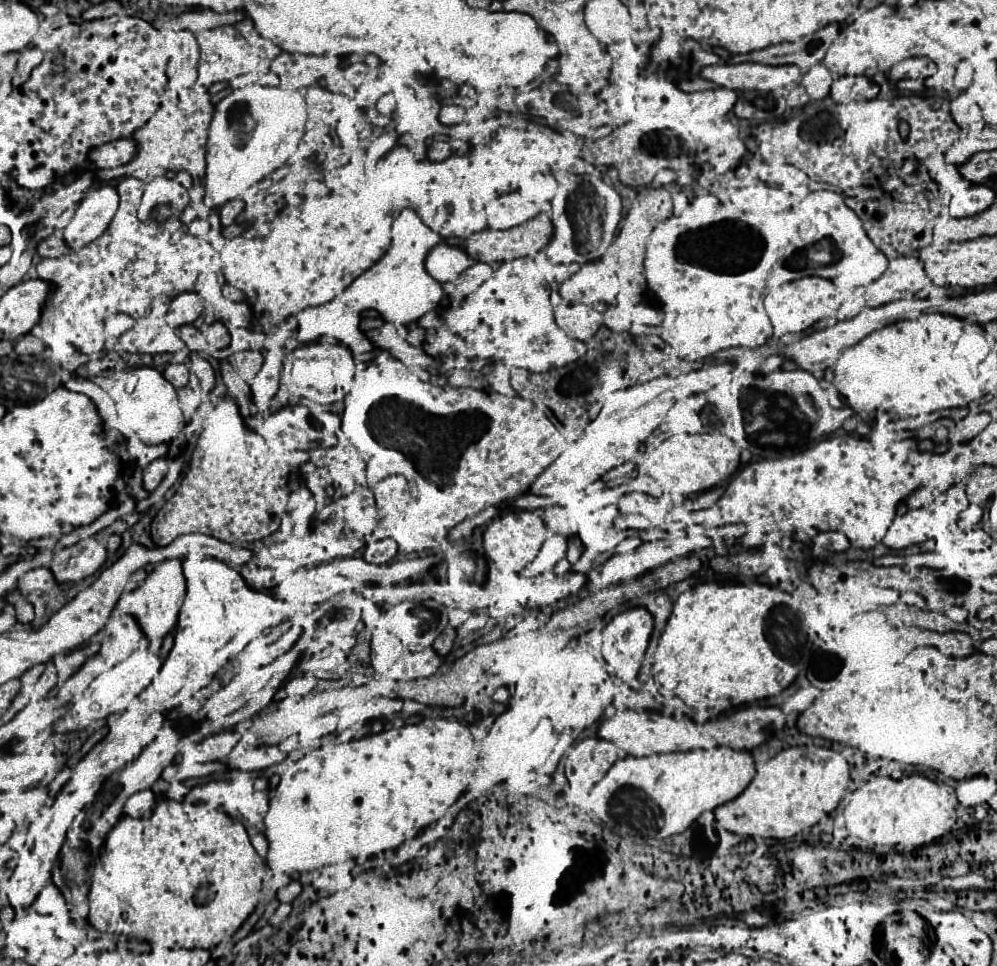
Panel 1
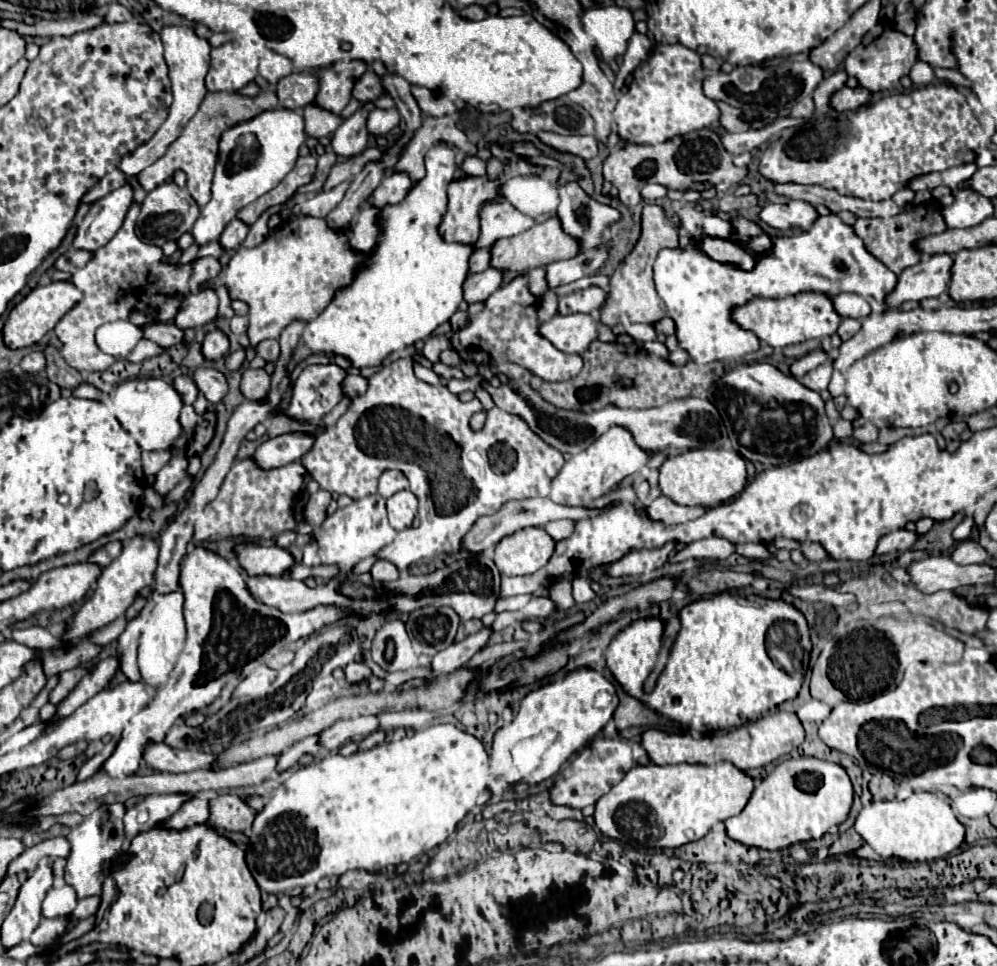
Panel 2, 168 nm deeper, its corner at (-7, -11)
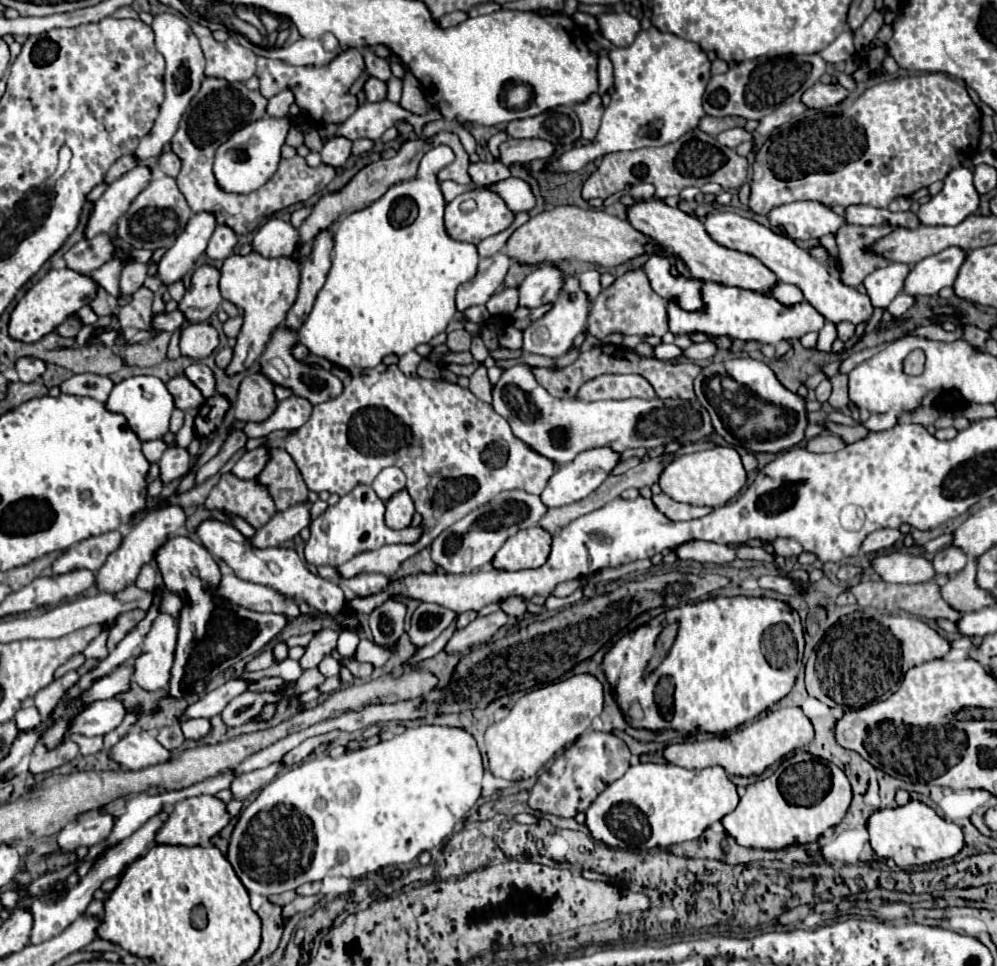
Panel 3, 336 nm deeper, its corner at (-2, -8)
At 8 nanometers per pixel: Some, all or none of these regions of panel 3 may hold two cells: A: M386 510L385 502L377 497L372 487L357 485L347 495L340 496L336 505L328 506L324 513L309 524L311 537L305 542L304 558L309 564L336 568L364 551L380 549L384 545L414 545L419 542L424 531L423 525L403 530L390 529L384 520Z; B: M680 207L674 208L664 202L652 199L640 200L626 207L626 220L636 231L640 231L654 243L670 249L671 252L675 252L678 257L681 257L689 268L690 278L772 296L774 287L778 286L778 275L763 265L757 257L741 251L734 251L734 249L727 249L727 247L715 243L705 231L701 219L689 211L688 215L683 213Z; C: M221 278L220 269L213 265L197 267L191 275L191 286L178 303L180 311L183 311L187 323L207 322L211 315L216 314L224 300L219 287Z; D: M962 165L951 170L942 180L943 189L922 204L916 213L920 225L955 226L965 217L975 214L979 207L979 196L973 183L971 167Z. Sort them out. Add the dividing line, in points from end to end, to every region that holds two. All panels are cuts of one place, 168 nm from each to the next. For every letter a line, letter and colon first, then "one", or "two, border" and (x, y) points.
A: one
B: one
C: one
D: one

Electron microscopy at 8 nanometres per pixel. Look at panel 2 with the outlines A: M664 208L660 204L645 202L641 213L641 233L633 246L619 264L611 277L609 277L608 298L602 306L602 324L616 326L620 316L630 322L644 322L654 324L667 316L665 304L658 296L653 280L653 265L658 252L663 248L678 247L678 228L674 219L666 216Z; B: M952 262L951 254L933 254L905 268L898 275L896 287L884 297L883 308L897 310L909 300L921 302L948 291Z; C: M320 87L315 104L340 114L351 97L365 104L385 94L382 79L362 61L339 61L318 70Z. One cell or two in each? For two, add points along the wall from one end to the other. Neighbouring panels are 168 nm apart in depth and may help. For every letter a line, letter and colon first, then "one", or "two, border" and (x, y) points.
A: one
B: one
C: two, border (369, 66), (353, 83), (350, 92), (351, 96)

